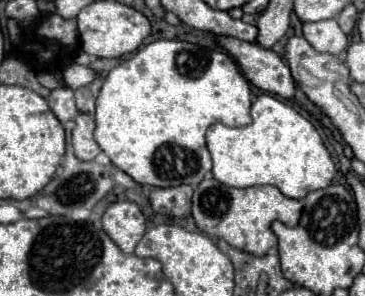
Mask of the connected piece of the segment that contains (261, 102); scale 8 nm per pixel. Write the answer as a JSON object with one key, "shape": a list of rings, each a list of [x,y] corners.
{"shape":[[[261,94],[253,102],[251,116],[253,116],[253,122],[243,128],[229,128],[229,126],[217,122],[207,130],[207,148],[209,148],[211,160],[213,160],[215,180],[219,180],[225,186],[233,186],[233,188],[271,184],[271,186],[279,188],[283,196],[295,198],[295,200],[303,200],[309,192],[331,184],[331,180],[335,176],[335,164],[333,164],[331,154],[327,152],[317,128],[307,118],[303,118],[289,104],[277,100],[275,96],[269,96],[269,94]]]}

